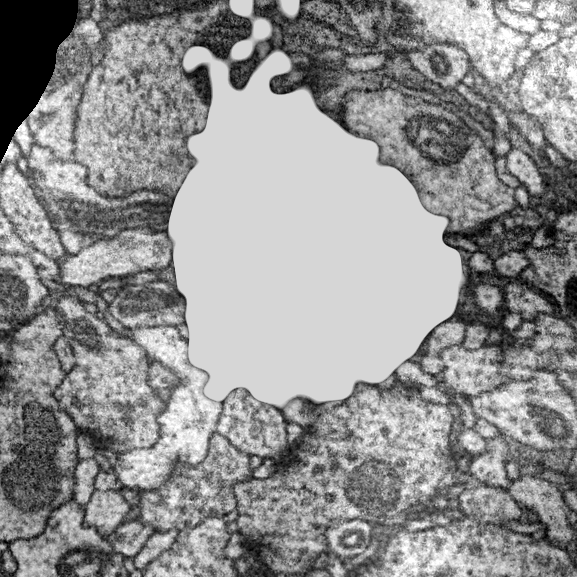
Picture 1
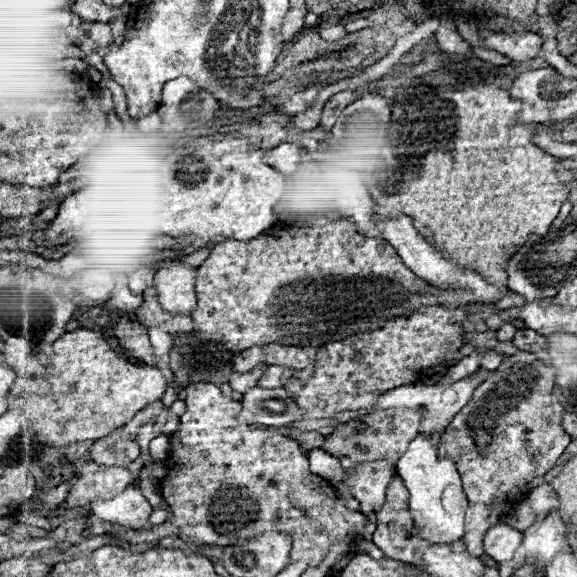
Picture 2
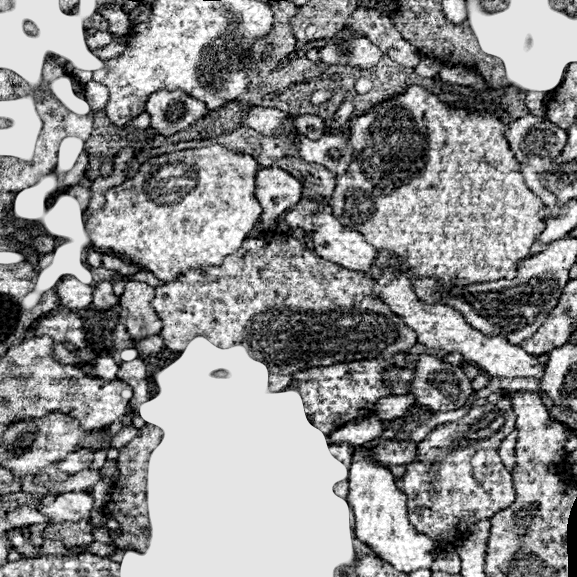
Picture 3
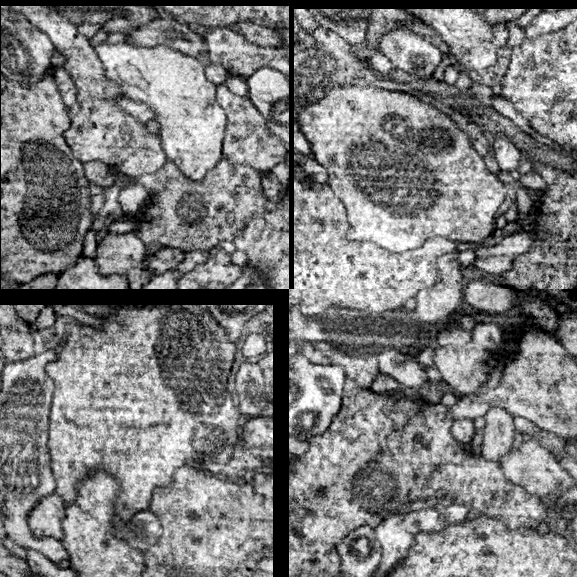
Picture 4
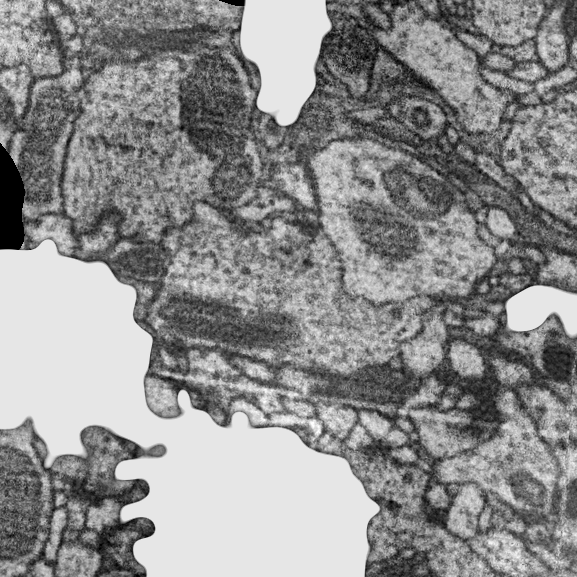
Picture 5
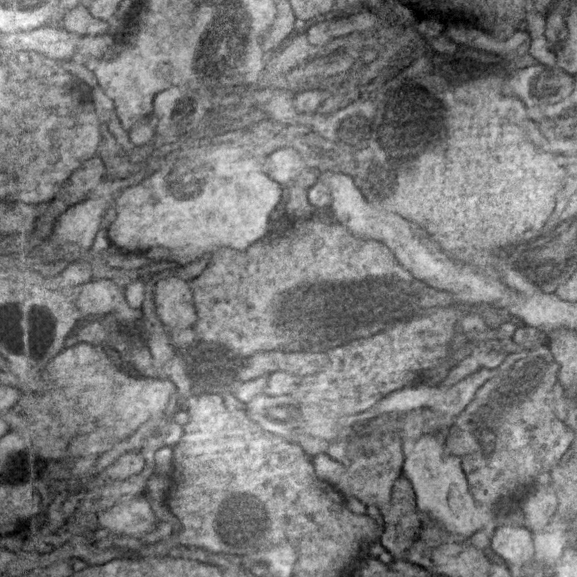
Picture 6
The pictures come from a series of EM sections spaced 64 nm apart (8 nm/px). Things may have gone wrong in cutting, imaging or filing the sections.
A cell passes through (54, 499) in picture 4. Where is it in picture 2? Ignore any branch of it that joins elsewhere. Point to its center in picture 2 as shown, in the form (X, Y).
(537, 272)

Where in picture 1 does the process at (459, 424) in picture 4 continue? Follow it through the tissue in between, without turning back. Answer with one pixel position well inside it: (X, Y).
(473, 445)

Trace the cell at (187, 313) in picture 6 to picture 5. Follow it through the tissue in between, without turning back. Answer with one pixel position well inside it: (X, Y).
(427, 353)

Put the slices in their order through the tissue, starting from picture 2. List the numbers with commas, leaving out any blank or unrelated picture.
2, 6, 3, 1, 5, 4

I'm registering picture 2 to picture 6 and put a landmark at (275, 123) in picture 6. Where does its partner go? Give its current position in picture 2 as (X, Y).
(283, 116)

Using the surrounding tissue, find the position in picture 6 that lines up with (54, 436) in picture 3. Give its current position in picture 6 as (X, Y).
(104, 441)

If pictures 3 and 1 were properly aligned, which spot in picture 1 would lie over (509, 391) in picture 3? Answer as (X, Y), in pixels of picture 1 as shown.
(72, 301)

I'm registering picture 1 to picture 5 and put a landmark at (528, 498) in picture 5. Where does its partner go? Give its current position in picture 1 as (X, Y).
(554, 436)

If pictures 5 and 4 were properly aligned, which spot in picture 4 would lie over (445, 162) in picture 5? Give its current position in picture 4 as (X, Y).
(446, 106)

